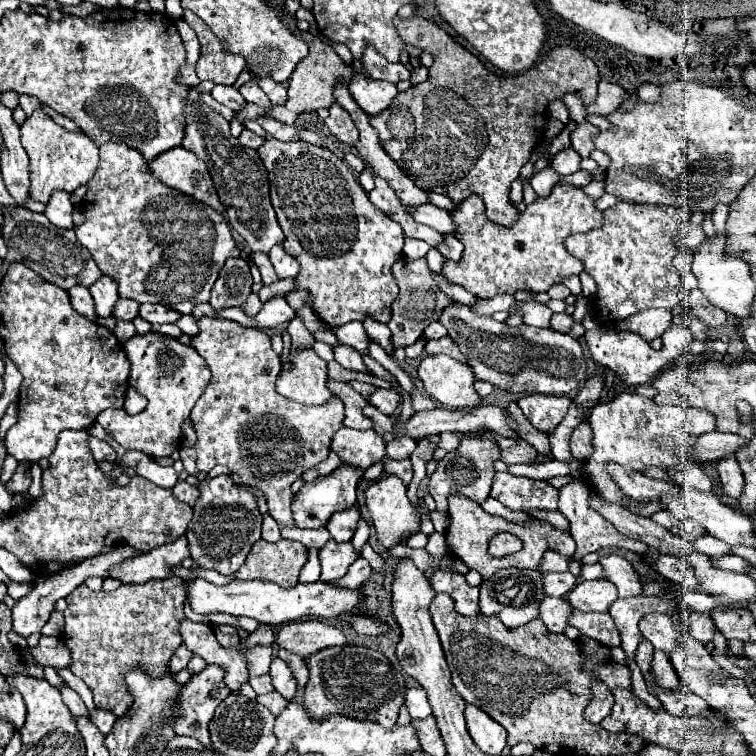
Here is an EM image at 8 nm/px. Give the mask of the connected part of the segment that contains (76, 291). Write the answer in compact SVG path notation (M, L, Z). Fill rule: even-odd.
M75 285L75 287L71 287L67 293L69 293L69 297L71 297L71 305L73 305L75 311L87 315L87 317L93 319L93 321L97 319L95 307L93 307L93 299L91 299L91 293L89 293L87 287Z

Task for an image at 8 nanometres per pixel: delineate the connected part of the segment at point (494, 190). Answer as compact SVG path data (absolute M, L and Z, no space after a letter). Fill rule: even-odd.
M395 17L395 27L403 41L409 41L411 45L431 53L435 61L429 67L427 81L401 91L385 113L371 117L371 125L377 129L383 149L423 191L443 193L451 201L461 199L463 195L467 195L467 191L477 193L485 201L489 219L499 225L511 227L519 219L519 209L509 201L509 189L511 183L519 177L521 167L529 161L534 149L544 139L542 133L547 121L544 116L549 103L553 99L559 99L563 93L579 93L585 103L591 103L595 99L599 83L597 65L573 47L555 47L541 63L533 65L525 73L509 77L489 71L447 31L423 17Z

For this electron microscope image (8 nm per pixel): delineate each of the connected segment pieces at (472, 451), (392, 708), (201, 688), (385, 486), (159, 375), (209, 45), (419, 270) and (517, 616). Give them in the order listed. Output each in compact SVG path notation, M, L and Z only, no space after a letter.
M463 437L459 447L451 453L447 453L439 463L435 473L431 475L431 483L429 483L429 493L437 503L437 511L445 513L447 511L447 497L461 493L469 499L473 499L475 503L483 503L489 493L491 493L491 485L493 485L493 465L495 461L501 459L501 451L499 445L493 439L483 439L483 437Z
M359 645L325 647L305 657L305 665L309 669L309 683L305 687L303 707L313 719L325 719L333 713L339 713L339 715L351 715L353 719L375 719L377 723L383 723L383 727L393 727L397 723L397 713L405 699L405 681L403 675L391 667L389 659L383 653Z
M207 665L201 673L193 675L191 681L185 685L183 695L179 695L181 705L181 719L175 723L177 735L189 735L199 739L205 747L211 749L207 723L215 707L231 693L225 685L225 669L219 665Z
M383 475L383 477L375 479L373 483L369 483L369 487L365 489L367 509L373 519L377 539L385 547L397 545L399 539L403 537L403 533L417 533L419 531L419 513L415 513L415 509L411 507L405 491L407 491L407 487L403 485L403 481L397 475Z
M155 331L133 335L123 347L133 367L131 383L139 383L137 391L147 397L149 405L139 415L127 415L123 409L107 409L99 414L97 423L101 423L125 449L139 449L149 457L171 455L179 449L181 425L189 419L195 401L203 395L211 371L191 345L183 345L177 339Z
M191 9L183 11L183 19L197 33L199 43L201 43L201 57L197 61L197 77L201 81L209 79L213 83L233 85L239 73L247 65L245 57L237 53L227 53L219 37Z
M399 257L393 263L391 271L399 285L399 295L391 303L391 319L389 319L387 327L391 329L393 347L407 347L407 345L413 345L423 335L423 327L427 327L427 323L439 319L439 311L443 311L443 307L447 303L451 303L451 299L431 279L425 257L415 259L415 261Z
M501 569L491 579L483 581L479 585L481 597L479 607L483 615L495 615L503 621L505 627L519 627L539 617L539 605L545 599L543 595L543 573L541 571L529 571L529 569Z

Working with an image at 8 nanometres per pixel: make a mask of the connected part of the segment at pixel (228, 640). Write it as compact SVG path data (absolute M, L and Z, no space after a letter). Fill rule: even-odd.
M217 625L213 631L215 631L215 637L221 643L221 647L229 647L229 649L241 647L239 645L241 637L239 637L239 633L237 633L235 627L231 627L231 625Z

